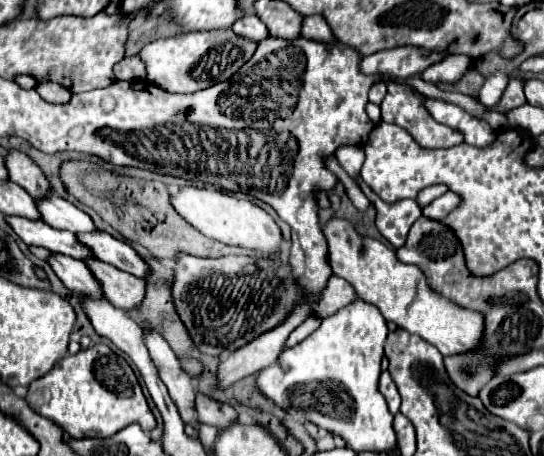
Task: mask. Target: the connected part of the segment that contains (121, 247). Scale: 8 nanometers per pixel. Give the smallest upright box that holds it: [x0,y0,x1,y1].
[77,232,151,278]

